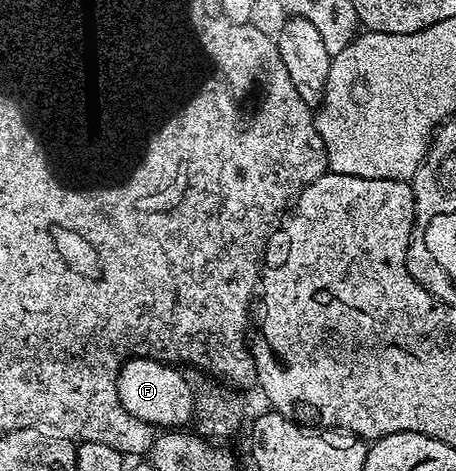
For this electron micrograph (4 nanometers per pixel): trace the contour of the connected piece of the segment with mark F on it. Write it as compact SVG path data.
M148 357L129 358L117 376L117 390L123 407L135 418L165 429L177 429L194 418L195 391L178 368Z

